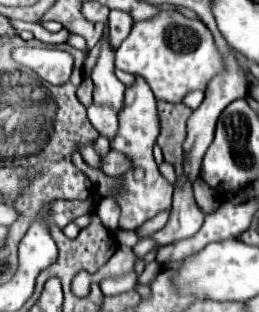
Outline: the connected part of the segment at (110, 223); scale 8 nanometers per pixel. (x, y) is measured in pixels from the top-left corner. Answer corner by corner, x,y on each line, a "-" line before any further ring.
101,198
97,208
95,208
97,216
101,218
103,226
107,226
107,230
115,232
117,230
117,220
119,220
119,212
117,212
117,204
113,204
109,198

